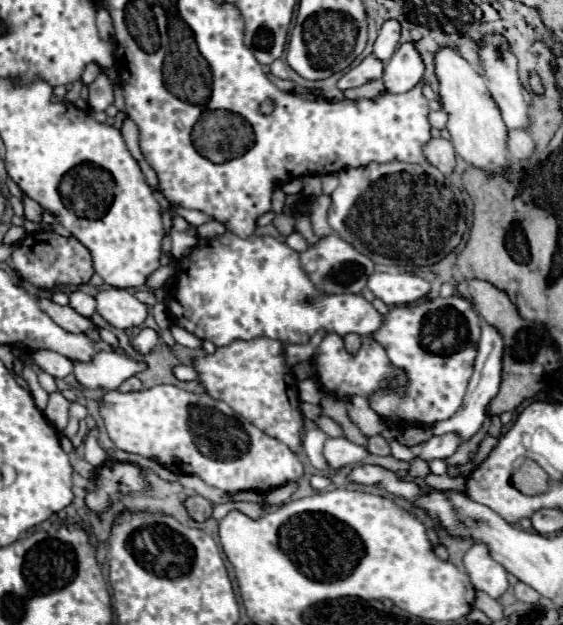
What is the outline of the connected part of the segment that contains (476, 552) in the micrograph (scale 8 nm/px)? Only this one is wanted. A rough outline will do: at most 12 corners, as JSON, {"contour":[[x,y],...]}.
{"contour":[[472,545],[464,569],[474,589],[498,599],[508,589],[506,569],[486,545]]}

